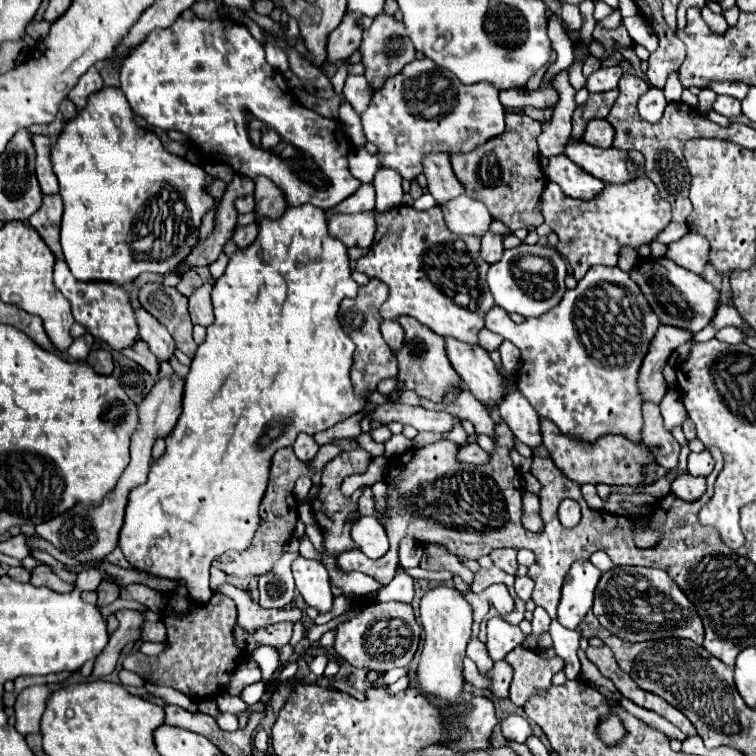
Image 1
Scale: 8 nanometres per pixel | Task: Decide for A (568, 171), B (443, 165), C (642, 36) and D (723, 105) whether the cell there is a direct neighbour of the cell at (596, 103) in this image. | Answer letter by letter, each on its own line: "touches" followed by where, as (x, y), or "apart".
A: apart
B: apart
C: apart
D: apart

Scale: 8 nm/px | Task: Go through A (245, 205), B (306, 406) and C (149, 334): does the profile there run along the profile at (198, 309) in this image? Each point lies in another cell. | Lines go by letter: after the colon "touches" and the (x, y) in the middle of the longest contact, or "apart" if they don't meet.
A: apart
B: touches (212, 305)
C: apart

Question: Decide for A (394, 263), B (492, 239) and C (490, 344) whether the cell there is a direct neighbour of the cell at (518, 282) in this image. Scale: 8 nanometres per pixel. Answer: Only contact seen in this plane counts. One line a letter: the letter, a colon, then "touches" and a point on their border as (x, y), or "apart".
A: touches (488, 286)
B: touches (500, 259)
C: apart

